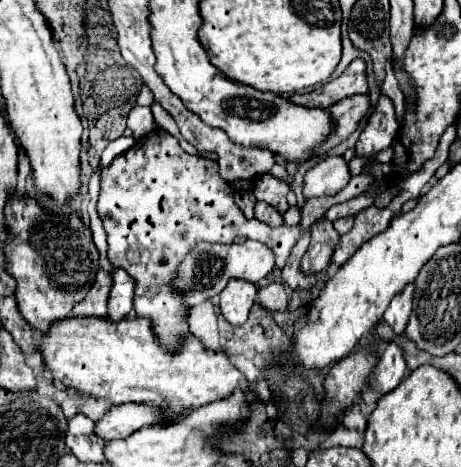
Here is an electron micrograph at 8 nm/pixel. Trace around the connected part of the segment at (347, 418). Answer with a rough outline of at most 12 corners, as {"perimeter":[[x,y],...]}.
{"perimeter":[[352,407],[342,417],[342,425],[364,433],[366,419],[360,407]]}

